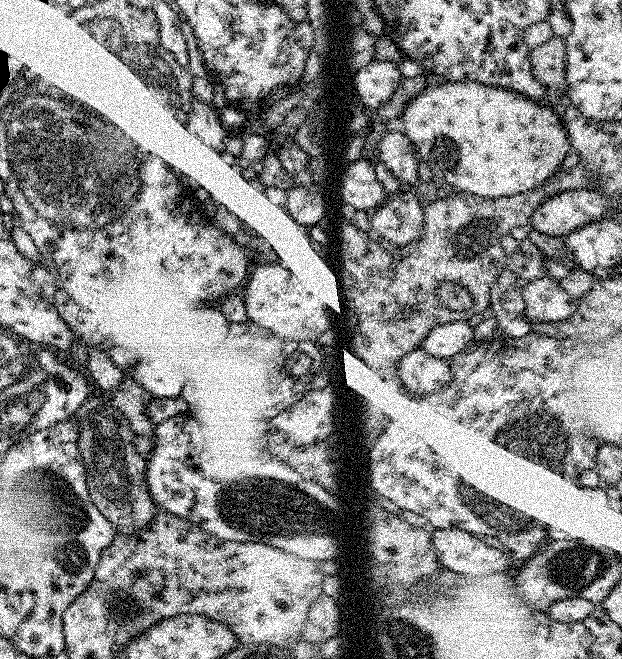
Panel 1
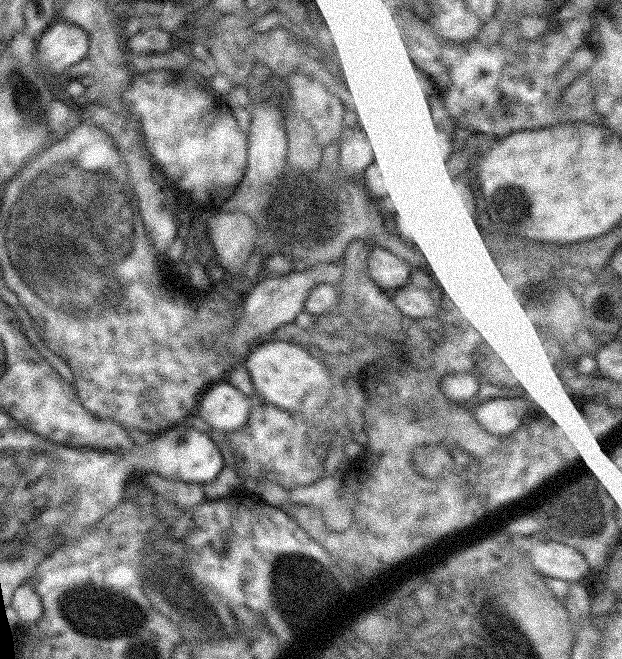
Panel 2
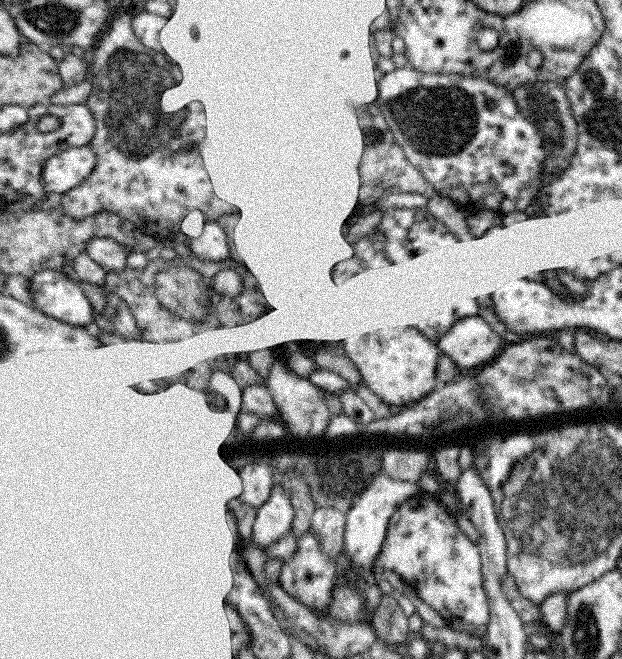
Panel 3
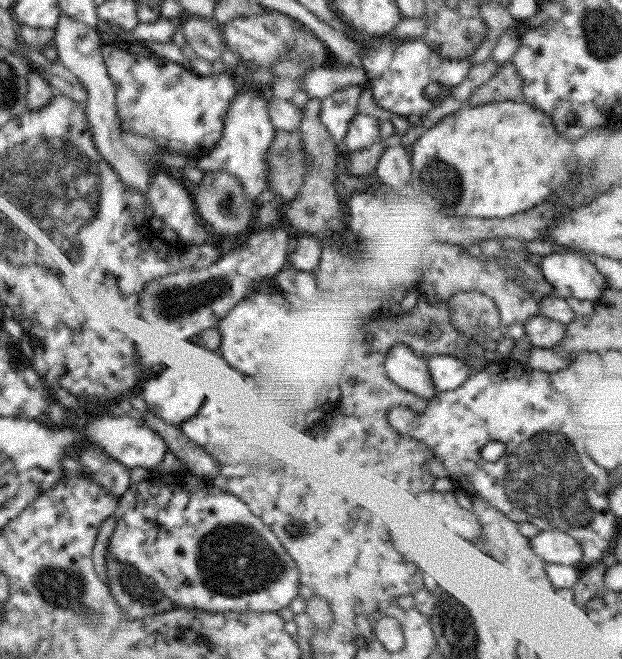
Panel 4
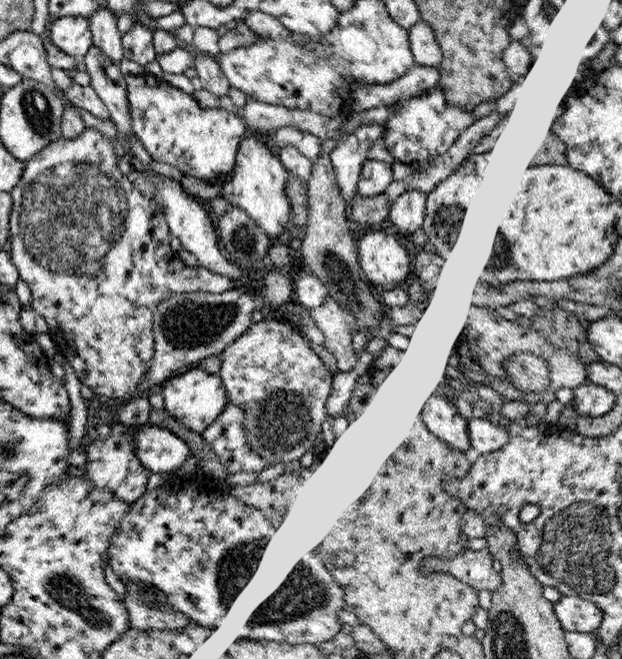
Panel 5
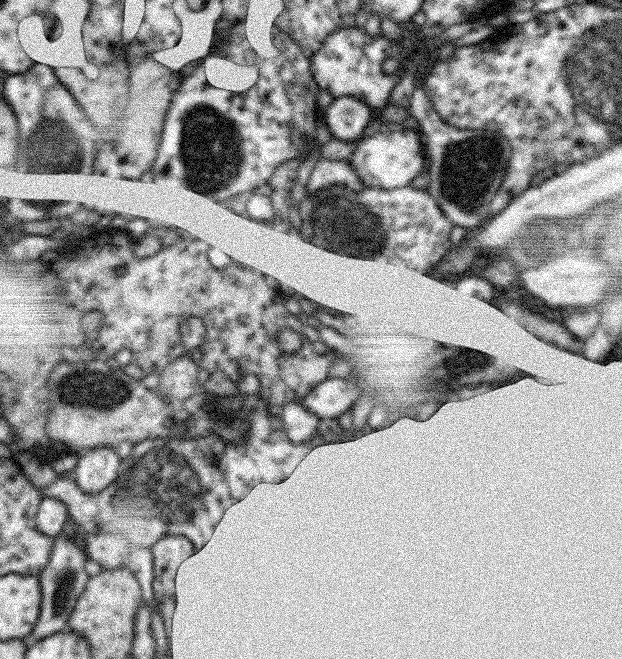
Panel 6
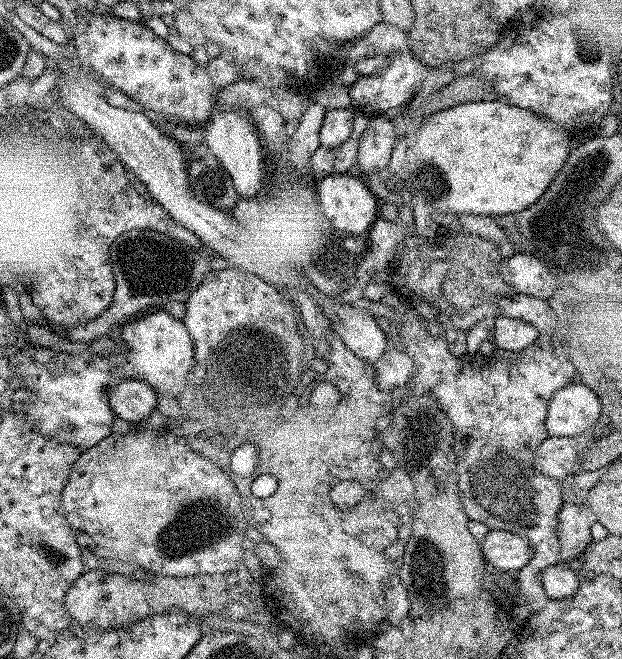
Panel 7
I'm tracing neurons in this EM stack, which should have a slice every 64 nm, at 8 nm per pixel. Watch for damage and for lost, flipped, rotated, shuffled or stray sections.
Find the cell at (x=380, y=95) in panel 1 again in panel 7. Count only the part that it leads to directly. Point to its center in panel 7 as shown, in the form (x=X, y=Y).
(x=335, y=129)

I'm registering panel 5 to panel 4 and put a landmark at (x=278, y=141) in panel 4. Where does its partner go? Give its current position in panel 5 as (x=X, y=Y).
(x=287, y=178)

